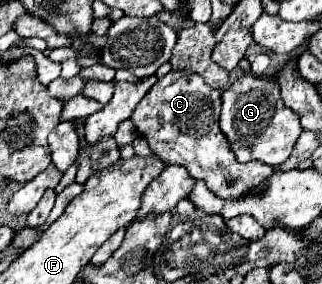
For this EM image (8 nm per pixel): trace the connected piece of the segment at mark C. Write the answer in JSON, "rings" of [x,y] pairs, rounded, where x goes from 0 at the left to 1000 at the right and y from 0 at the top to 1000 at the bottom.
{"rings":[[[531,250],[500,271],[425,363],[407,398],[407,426],[494,560],[519,581],[581,588],[587,616],[637,637],[643,665],[674,694],[748,701],[767,680],[823,665],[823,637],[848,616],[848,588],[817,574],[736,574],[680,454],[680,405],[686,327],[674,313],[649,306],[612,257]]]}

